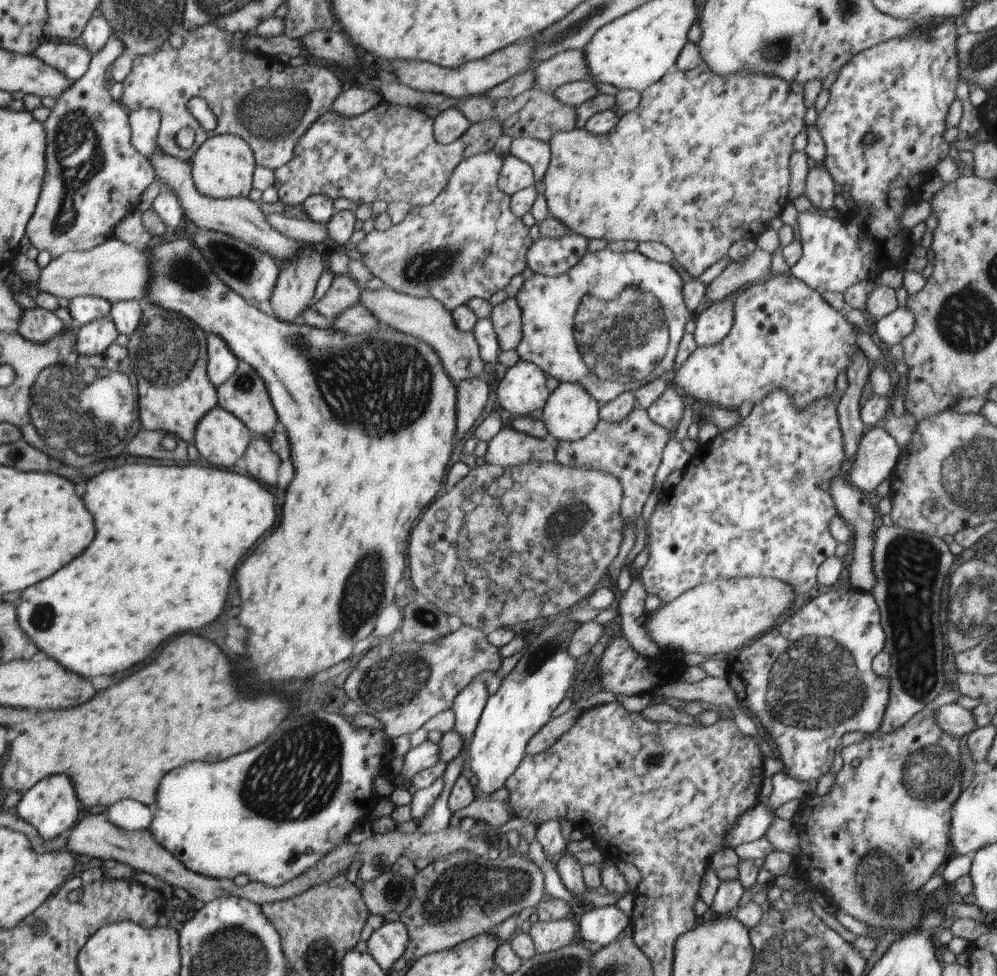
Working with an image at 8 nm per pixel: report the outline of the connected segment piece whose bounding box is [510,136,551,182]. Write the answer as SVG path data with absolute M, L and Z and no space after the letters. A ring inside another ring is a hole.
M520 136L512 140L510 154L530 165L536 181L543 181L551 158L549 143Z

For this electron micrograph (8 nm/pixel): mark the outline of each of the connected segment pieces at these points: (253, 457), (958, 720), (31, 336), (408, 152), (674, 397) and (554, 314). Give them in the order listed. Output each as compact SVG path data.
M256 436L252 443L248 444L244 457L248 475L255 476L256 480L260 480L266 486L276 486L281 460L272 450L268 437Z
M958 703L946 704L936 708L934 720L952 738L960 739L966 734L972 734L979 727L976 720L972 718L972 712Z
M40 306L23 308L18 332L26 339L44 344L49 339L64 334L64 322L53 313Z
M383 100L374 108L356 118L344 118L330 110L322 114L312 126L300 136L294 148L294 156L288 164L274 171L273 187L283 204L300 204L308 196L326 195L328 198L346 198L357 205L370 204L382 200L386 204L404 201L415 206L430 204L446 188L455 168L471 156L491 150L498 138L503 135L502 124L490 118L471 123L470 128L448 144L440 144L434 138L434 119L416 107L405 107Z
M670 382L666 390L660 394L658 400L654 400L646 409L652 422L666 428L669 432L674 431L682 416L684 416L684 405L686 396Z
M608 248L596 252L588 251L578 264L575 264L568 272L564 272L560 276L544 276L534 273L530 279L526 279L523 282L522 288L520 288L518 294L515 296L521 310L522 318L522 340L515 349L522 361L534 363L538 368L541 368L547 377L552 376L552 378L559 380L560 383L579 382L581 386L584 386L584 390L594 400L597 400L600 405L604 405L606 402L618 398L623 392L640 388L649 379L656 380L656 378L664 377L670 380L671 374L675 370L674 358L676 358L678 344L680 344L680 340L682 340L682 336L686 332L684 326L686 326L689 320L695 318L695 314L691 313L686 304L684 304L684 284L680 274L670 263L658 262L651 258L646 258L638 250L623 253L612 252Z

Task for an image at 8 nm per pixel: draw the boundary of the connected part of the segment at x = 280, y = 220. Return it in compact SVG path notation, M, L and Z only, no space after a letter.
M284 213L266 215L266 220L286 238L292 238L302 244L314 245L322 248L330 243L327 224L316 222L312 219L298 220L287 218Z

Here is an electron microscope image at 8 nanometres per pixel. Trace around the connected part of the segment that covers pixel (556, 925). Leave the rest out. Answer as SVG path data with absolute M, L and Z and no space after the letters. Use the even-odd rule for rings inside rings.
M566 918L546 922L539 920L532 924L528 934L536 953L549 953L574 942L576 924Z

